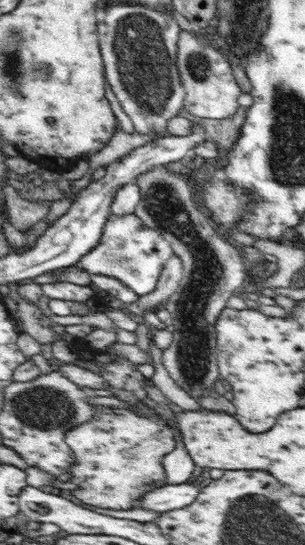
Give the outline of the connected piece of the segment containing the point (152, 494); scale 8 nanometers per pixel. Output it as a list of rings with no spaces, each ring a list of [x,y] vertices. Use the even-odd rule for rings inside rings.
[[[186,482],[179,485],[164,483],[162,487],[149,491],[142,498],[141,508],[163,514],[191,505],[199,493],[197,483]]]

